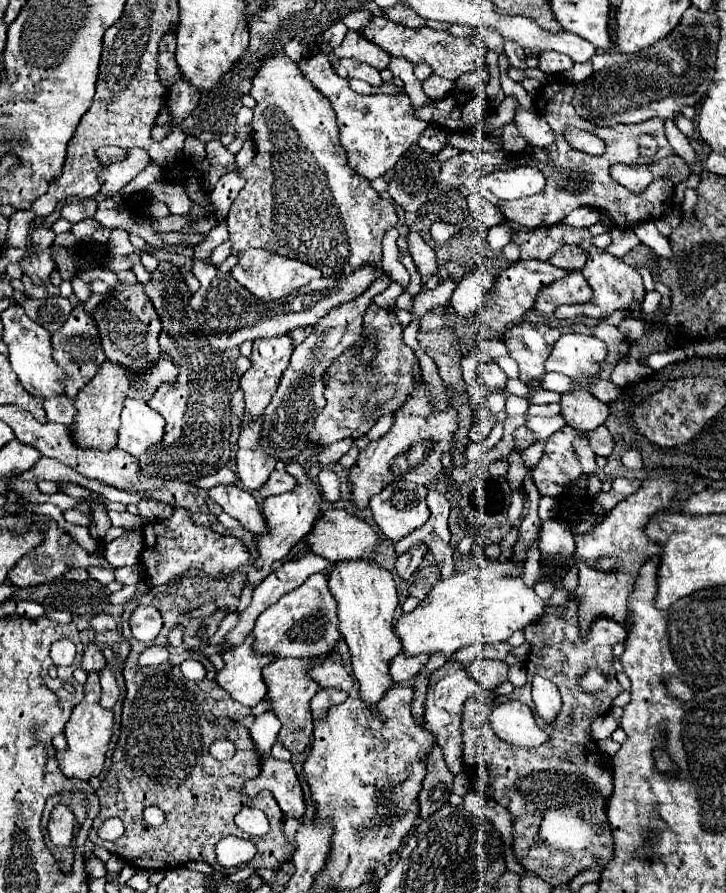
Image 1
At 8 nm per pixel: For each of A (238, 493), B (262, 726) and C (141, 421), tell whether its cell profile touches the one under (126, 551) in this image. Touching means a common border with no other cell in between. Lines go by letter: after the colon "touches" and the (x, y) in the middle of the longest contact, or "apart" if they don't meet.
A: apart
B: apart
C: apart

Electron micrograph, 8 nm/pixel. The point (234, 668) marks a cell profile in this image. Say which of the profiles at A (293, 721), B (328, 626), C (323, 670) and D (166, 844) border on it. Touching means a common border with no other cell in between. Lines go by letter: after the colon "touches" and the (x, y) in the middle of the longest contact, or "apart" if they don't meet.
A: touches (263, 676)
B: touches (261, 652)
C: apart
D: touches (230, 693)

